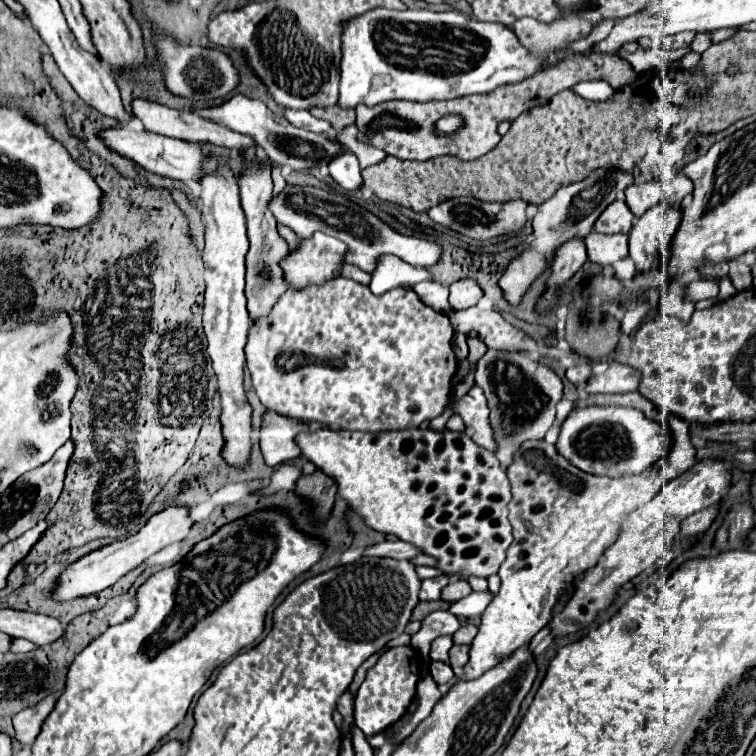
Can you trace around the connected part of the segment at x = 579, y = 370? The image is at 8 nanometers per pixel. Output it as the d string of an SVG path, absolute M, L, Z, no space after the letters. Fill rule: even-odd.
M577 364L577 366L567 370L567 378L573 384L581 384L581 382L589 380L589 376L591 376L591 366L589 364Z

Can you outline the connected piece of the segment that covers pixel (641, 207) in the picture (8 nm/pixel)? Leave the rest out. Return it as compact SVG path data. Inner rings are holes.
M631 184L627 190L625 190L625 196L627 196L627 206L629 210L635 214L635 218L643 216L651 206L659 204L665 200L665 194L659 190L655 190L655 184Z

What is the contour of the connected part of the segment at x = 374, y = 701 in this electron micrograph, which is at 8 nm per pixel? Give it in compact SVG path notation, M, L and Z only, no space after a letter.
M397 646L383 652L373 668L367 670L363 684L357 690L355 698L355 724L363 730L365 736L383 732L395 724L415 698L415 686L419 680L419 654L411 646Z

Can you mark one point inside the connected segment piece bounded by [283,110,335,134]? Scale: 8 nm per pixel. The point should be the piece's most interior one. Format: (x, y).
(302, 118)

